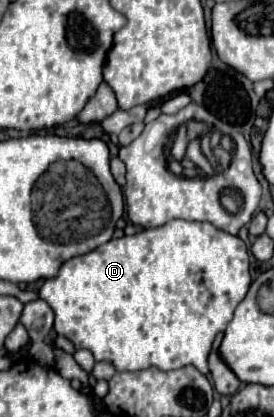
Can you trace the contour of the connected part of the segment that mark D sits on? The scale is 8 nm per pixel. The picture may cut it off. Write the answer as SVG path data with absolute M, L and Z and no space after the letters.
M173 219L161 227L155 229L145 229L137 235L131 237L121 237L121 239L111 239L105 245L99 245L95 251L81 255L81 257L73 257L69 261L65 261L59 269L59 275L53 279L47 279L43 283L43 287L39 289L39 297L43 301L49 303L49 307L55 311L55 331L63 337L67 337L69 341L73 341L75 349L89 349L97 361L111 361L115 365L117 371L139 371L139 369L147 369L147 367L159 367L163 371L171 371L171 369L179 369L185 365L193 365L197 367L203 375L209 373L207 367L207 359L213 347L213 341L217 337L217 333L221 333L227 323L233 319L233 311L235 307L243 301L247 289L251 285L251 277L249 277L249 253L245 243L235 237L229 235L221 229L217 229L211 223L197 223L197 221L185 221L185 219Z

